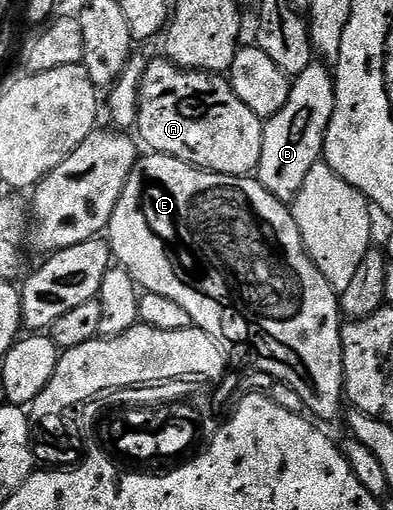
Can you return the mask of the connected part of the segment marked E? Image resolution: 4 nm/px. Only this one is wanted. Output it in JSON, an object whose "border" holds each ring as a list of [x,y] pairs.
{"border":[[[148,152],[137,161],[136,167],[130,172],[126,180],[126,188],[122,188],[122,196],[114,208],[114,216],[108,221],[106,241],[112,248],[112,257],[126,272],[141,285],[147,293],[158,296],[170,296],[174,304],[179,304],[190,312],[190,320],[197,330],[204,330],[214,341],[219,342],[225,355],[232,356],[236,346],[247,362],[254,364],[254,368],[260,370],[261,375],[277,382],[284,382],[298,396],[302,396],[305,411],[309,415],[317,414],[320,418],[332,422],[340,414],[340,401],[345,401],[344,393],[344,349],[342,348],[342,315],[340,312],[340,299],[337,291],[333,290],[326,276],[318,272],[318,268],[312,263],[312,257],[306,252],[302,236],[298,232],[298,224],[292,218],[291,209],[264,187],[260,181],[252,176],[238,174],[214,174],[210,170],[201,170],[178,160],[174,156]]]}

